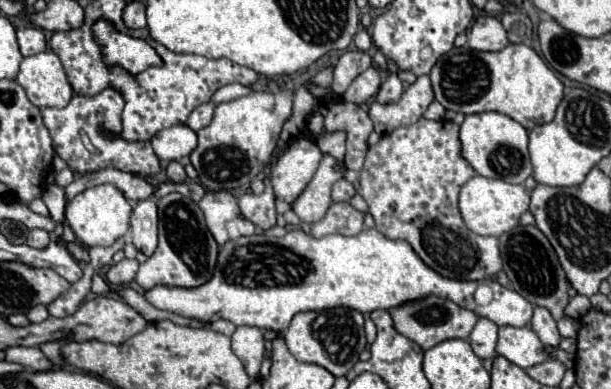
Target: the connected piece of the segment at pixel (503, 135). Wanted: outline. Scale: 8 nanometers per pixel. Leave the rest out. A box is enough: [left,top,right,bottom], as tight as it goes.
[459,112,533,184]

